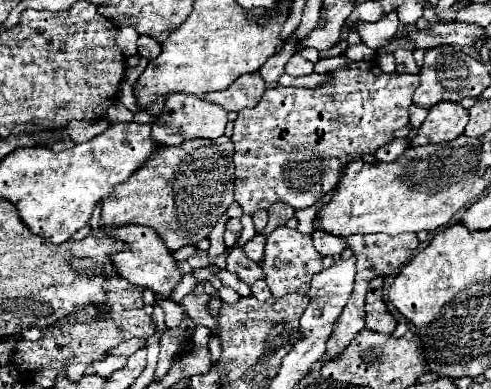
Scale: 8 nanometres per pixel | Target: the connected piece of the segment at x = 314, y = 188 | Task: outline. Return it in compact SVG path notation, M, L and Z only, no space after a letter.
M347 59L345 67L327 73L329 81L319 87L273 87L263 93L263 99L257 103L257 107L239 111L231 140L234 145L235 201L241 205L243 213L253 215L259 209L269 209L273 203L287 203L293 209L307 209L315 205L337 185L345 163L363 155L373 155L379 147L393 139L397 129L409 123L413 93L421 83L419 75L387 75L375 61L351 59Z

